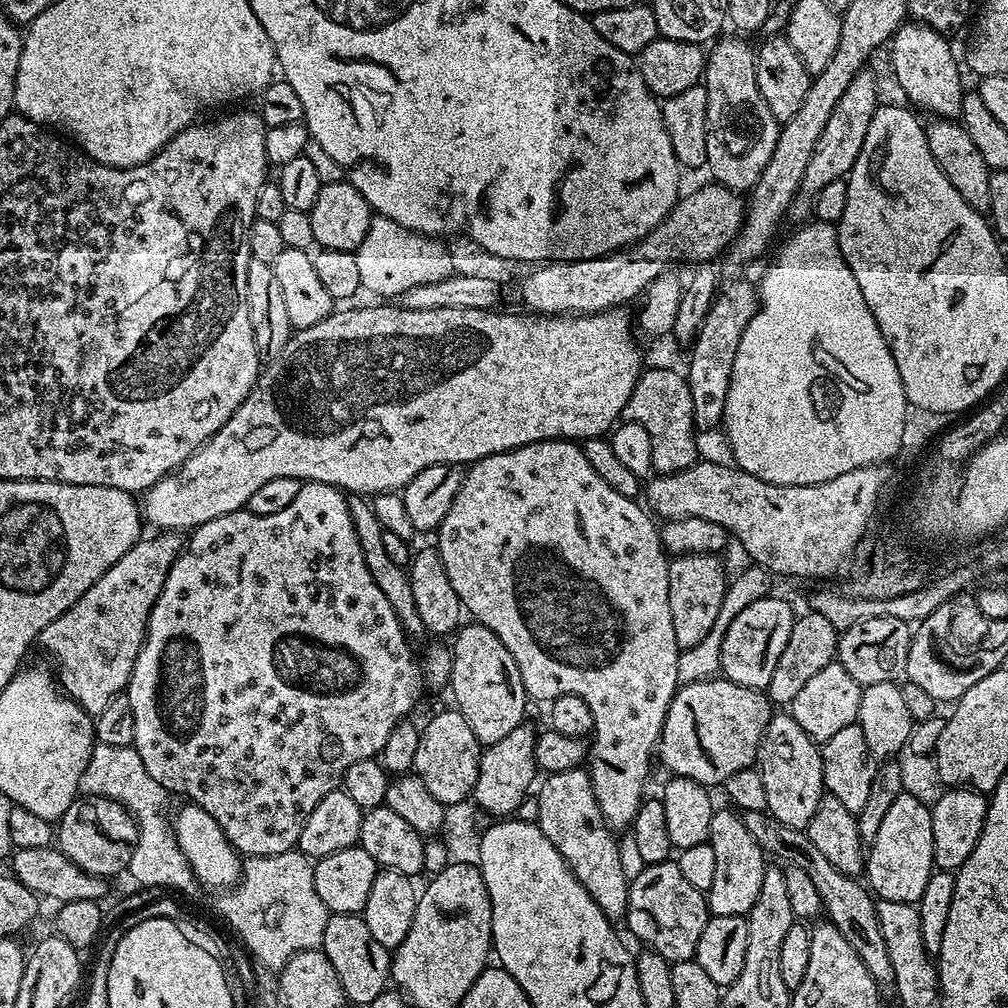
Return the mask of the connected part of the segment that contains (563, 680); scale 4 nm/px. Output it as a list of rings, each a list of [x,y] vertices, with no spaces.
[[[565,439],[539,440],[509,452],[490,454],[471,465],[464,472],[464,482],[434,536],[434,547],[440,553],[442,566],[446,566],[446,578],[450,578],[450,586],[454,586],[454,594],[458,594],[463,611],[467,615],[469,612],[472,615],[469,617],[475,623],[485,624],[500,639],[502,646],[510,650],[520,671],[525,693],[531,699],[533,696],[545,702],[557,700],[560,696],[577,696],[586,702],[586,706],[590,706],[594,714],[592,732],[596,741],[591,741],[586,771],[592,778],[598,810],[602,810],[602,818],[613,830],[627,829],[642,803],[648,767],[652,760],[654,764],[654,753],[660,742],[660,732],[664,729],[664,719],[678,687],[678,660],[682,651],[674,638],[674,618],[670,618],[670,560],[660,542],[660,528],[655,524],[657,521],[636,503],[633,497],[610,490],[610,486],[606,486],[606,482],[594,474],[594,466],[586,462],[586,454],[579,443]]]

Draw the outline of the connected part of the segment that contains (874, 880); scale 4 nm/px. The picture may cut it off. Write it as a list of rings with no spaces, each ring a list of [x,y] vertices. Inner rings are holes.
[[[901,791],[890,810],[882,817],[882,826],[870,842],[866,852],[866,884],[879,899],[890,902],[906,902],[919,905],[922,890],[934,871],[932,851],[934,834],[932,833],[932,809],[908,792]]]

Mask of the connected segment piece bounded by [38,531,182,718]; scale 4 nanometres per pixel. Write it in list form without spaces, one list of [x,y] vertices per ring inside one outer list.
[[[161,531],[152,535],[156,536],[137,540],[70,610],[54,618],[38,637],[38,644],[52,655],[51,663],[61,689],[93,718],[127,689],[134,662],[148,635],[148,616],[172,563],[182,551],[177,533]]]

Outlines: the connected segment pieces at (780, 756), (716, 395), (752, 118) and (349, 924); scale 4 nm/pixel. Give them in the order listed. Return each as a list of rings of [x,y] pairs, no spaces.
[[[791,714],[773,715],[760,739],[755,767],[766,785],[767,813],[788,827],[807,829],[814,810],[818,810],[818,802],[826,795],[817,741],[809,738]]]
[[[736,280],[733,284],[727,284],[717,291],[716,299],[696,333],[696,339],[691,345],[692,361],[686,367],[690,398],[694,402],[692,420],[701,433],[721,427],[732,377],[733,358],[738,350],[738,342],[758,307],[758,288],[753,281],[751,284],[748,280]]]
[[[731,34],[721,35],[719,39],[711,45],[710,51],[706,56],[706,67],[702,77],[703,83],[708,90],[708,129],[706,130],[706,158],[708,159],[707,171],[712,171],[711,179],[715,183],[721,184],[724,188],[728,188],[732,192],[741,194],[747,193],[758,182],[758,178],[762,174],[762,170],[766,170],[766,162],[770,162],[770,154],[774,154],[774,146],[778,142],[778,134],[780,133],[781,121],[774,118],[774,114],[770,114],[770,106],[766,106],[766,98],[762,98],[762,94],[758,90],[758,78],[756,77],[756,54],[753,45],[748,45],[747,39],[741,38],[739,35]]]
[[[329,915],[322,950],[326,958],[330,958],[330,966],[334,966],[338,982],[342,982],[345,1001],[352,1003],[353,1000],[360,1006],[366,1006],[389,987],[392,970],[390,949],[382,946],[382,942],[377,942],[374,934],[370,934],[370,926],[366,926],[363,915]]]

